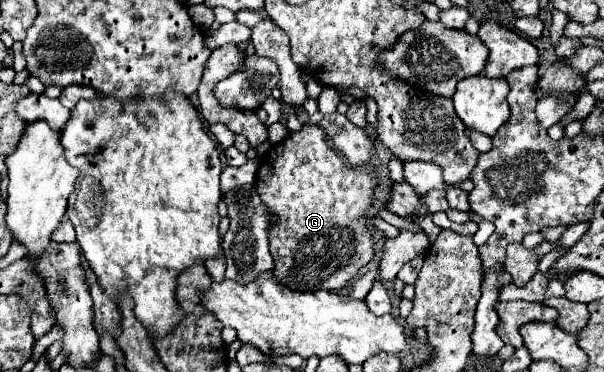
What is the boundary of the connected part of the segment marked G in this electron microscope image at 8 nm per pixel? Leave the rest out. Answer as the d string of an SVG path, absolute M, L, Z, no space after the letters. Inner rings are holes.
M319 125L289 133L259 159L257 193L277 221L269 229L275 281L293 291L339 291L347 287L373 257L373 233L365 213L379 189L373 165L353 167L327 141Z

